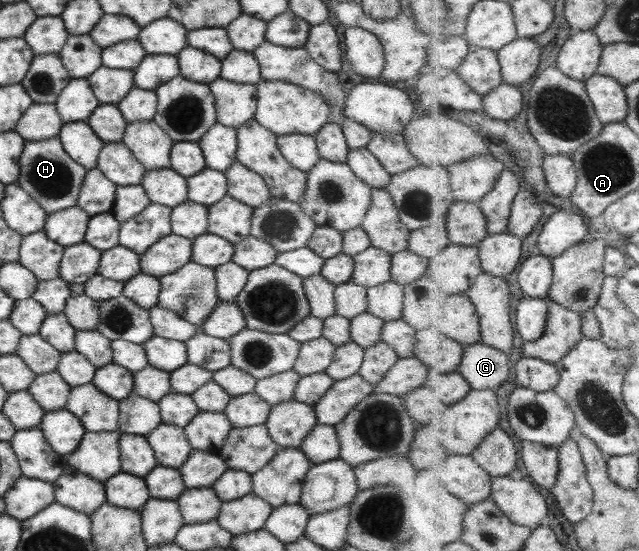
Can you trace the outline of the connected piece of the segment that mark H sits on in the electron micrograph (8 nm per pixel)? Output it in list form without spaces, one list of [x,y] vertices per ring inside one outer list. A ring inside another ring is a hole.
[[[57,137],[26,141],[19,157],[20,173],[16,181],[34,202],[48,215],[76,206],[87,170],[68,157]]]

